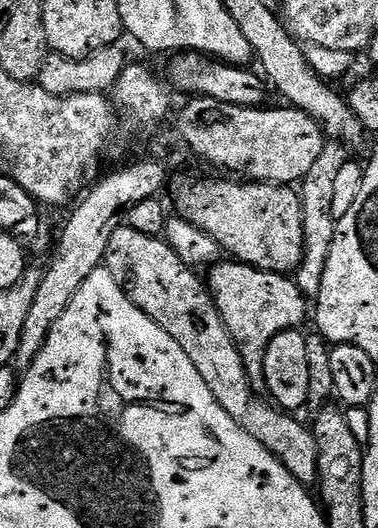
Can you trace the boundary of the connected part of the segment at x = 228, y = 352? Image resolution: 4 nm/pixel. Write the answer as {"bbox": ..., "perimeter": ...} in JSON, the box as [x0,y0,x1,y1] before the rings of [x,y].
{"bbox":[105,226,319,486],"perimeter":[[[120,226],[109,240],[105,259],[105,267],[113,274],[113,282],[181,350],[185,350],[189,362],[201,374],[205,386],[209,386],[213,398],[217,398],[217,406],[273,454],[304,486],[311,486],[319,479],[317,470],[317,438],[310,427],[307,428],[298,420],[298,415],[276,406],[270,399],[262,400],[254,396],[251,379],[247,376],[245,366],[241,362],[241,354],[225,326],[221,322],[221,314],[217,310],[211,290],[207,287],[204,277],[198,276],[192,265],[185,264],[175,249],[166,239],[158,236],[140,234],[137,230]]]}

